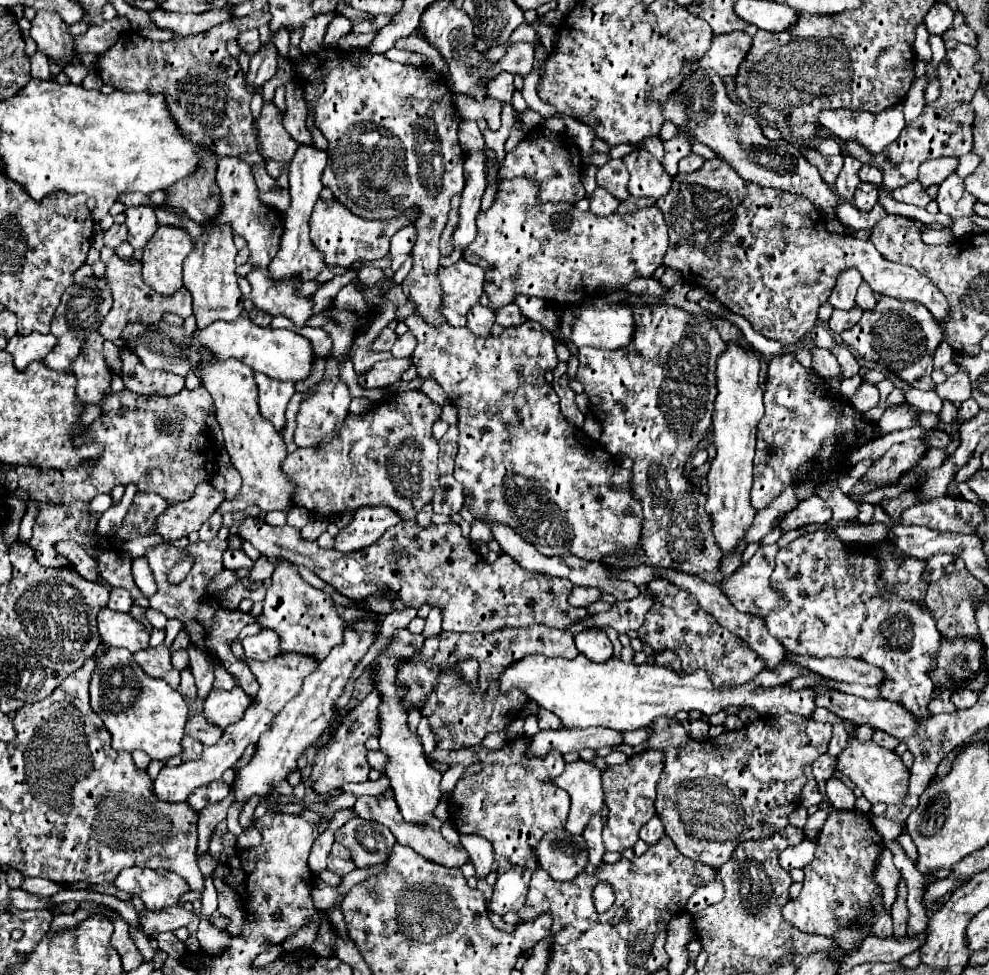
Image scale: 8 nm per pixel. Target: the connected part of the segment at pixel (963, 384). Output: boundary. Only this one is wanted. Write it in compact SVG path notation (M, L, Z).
M960 369L958 373L950 375L942 385L936 385L936 393L952 403L962 403L964 399L970 399L972 387L968 373Z

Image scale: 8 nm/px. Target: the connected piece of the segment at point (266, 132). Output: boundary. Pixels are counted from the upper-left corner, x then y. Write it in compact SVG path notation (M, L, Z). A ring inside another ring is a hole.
M268 101L262 105L260 117L258 117L258 129L260 129L258 153L262 157L270 157L282 163L292 161L298 143L294 143L290 133L282 127L282 113L274 105L274 101Z

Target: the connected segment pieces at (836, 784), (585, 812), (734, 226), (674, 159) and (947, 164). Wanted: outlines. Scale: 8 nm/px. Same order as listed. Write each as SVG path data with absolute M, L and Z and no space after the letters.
M830 777L826 782L826 795L830 799L830 803L836 807L836 809L842 809L842 811L854 811L854 793L842 783L842 779L838 777Z
M576 761L568 763L564 773L554 781L558 781L558 787L566 789L572 797L572 811L565 825L566 831L574 835L584 833L590 819L600 815L606 805L602 771L588 761Z
M718 157L704 161L698 171L678 173L670 191L660 197L656 205L662 209L670 233L670 249L664 257L664 265L678 269L690 285L704 287L726 309L746 317L758 333L768 339L776 339L782 345L794 345L804 339L804 335L816 325L818 307L828 301L830 291L836 285L836 277L850 267L856 267L876 293L890 295L900 301L920 301L940 323L952 315L944 293L928 277L914 273L914 267L886 261L870 241L830 233L822 219L814 221L814 209L810 209L812 205L806 197L752 185L738 177L730 165L718 161Z
M680 127L680 135L676 139L664 141L664 161L662 161L662 165L672 177L678 173L678 161L690 153L690 143L688 143L690 139L692 139L690 133L684 127Z
M942 157L942 159L932 159L932 161L926 161L920 165L920 175L918 175L918 181L922 183L924 189L928 189L930 185L940 185L950 173L956 171L956 165L958 165L958 159L954 157Z

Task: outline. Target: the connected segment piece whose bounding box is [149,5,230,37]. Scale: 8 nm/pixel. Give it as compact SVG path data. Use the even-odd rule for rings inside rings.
M230 5L216 9L216 11L206 11L200 15L194 13L168 13L164 9L158 9L154 13L150 13L150 18L154 25L158 25L160 29L170 29L172 33L176 33L178 37L188 37L188 35L198 35L222 21L230 19Z

